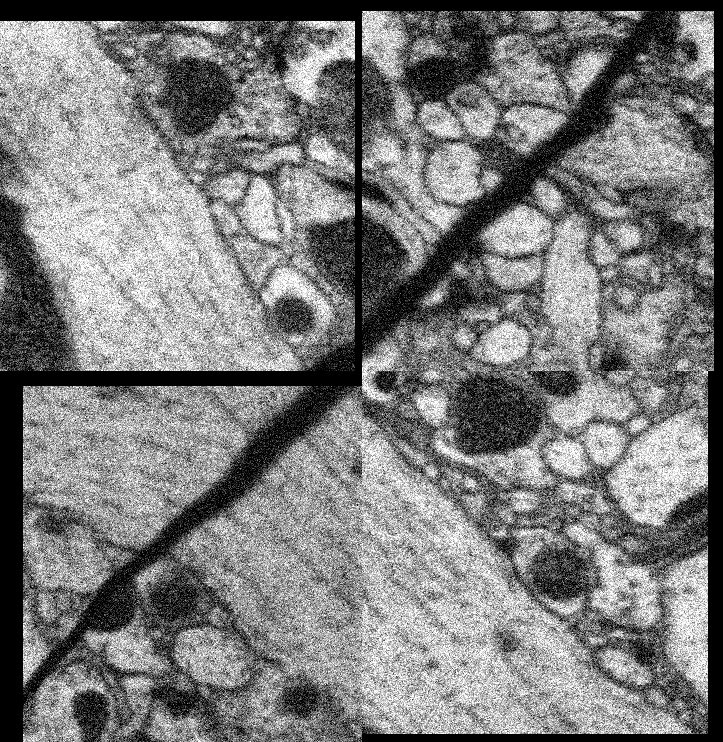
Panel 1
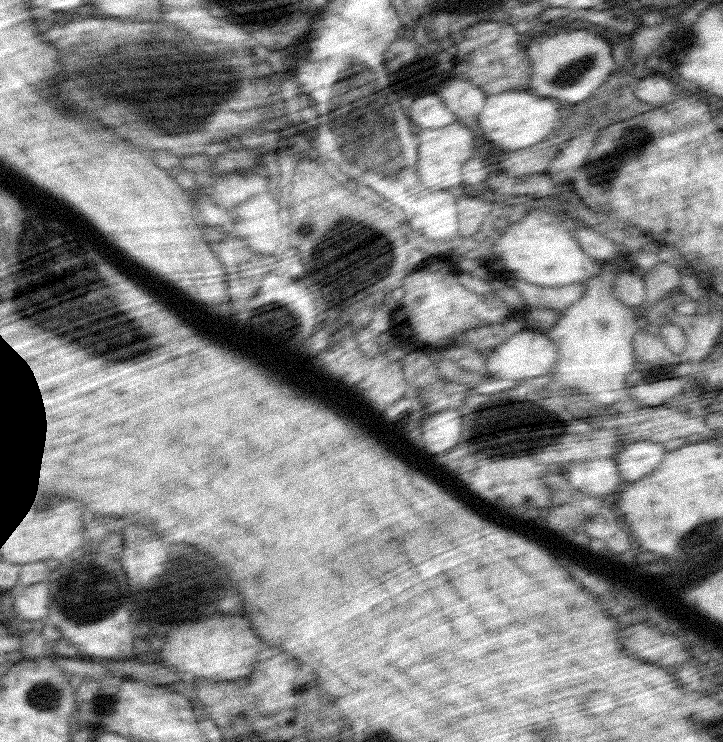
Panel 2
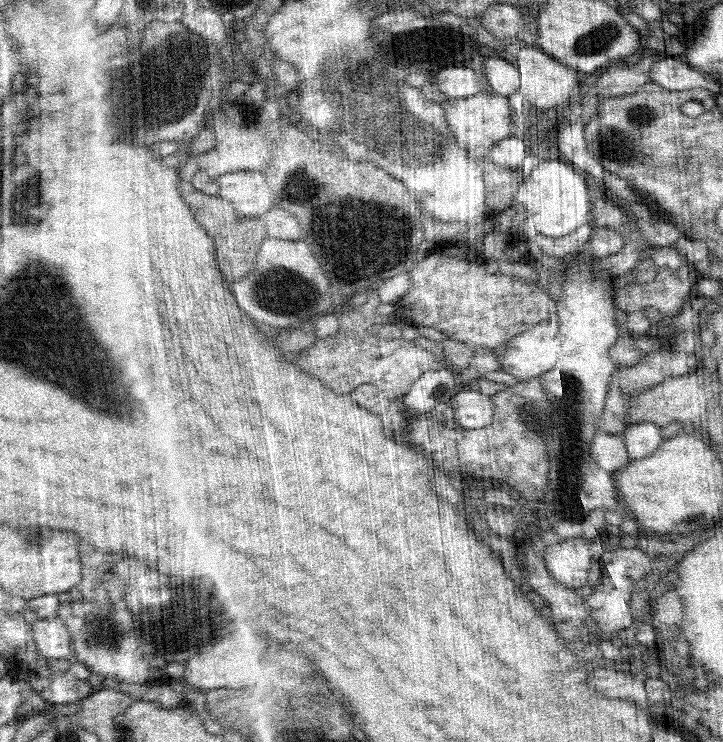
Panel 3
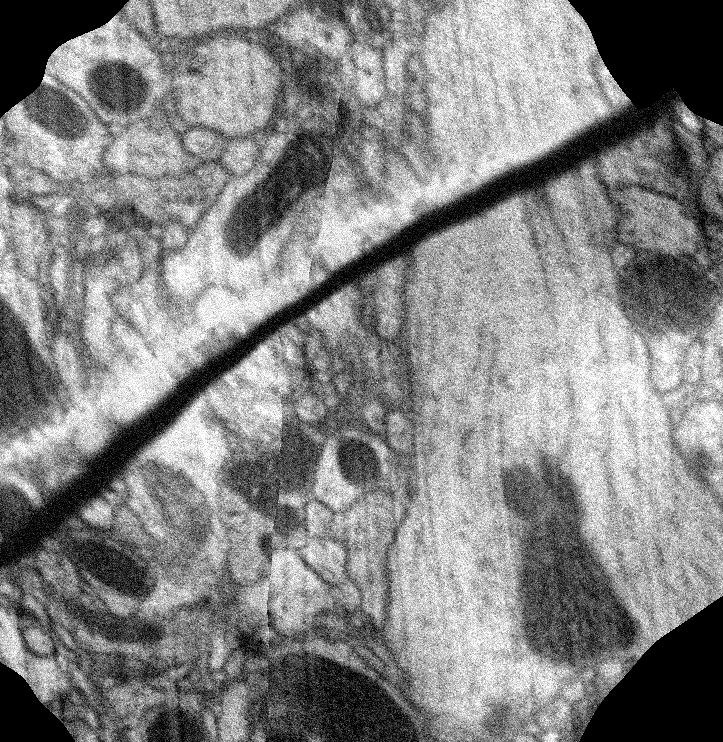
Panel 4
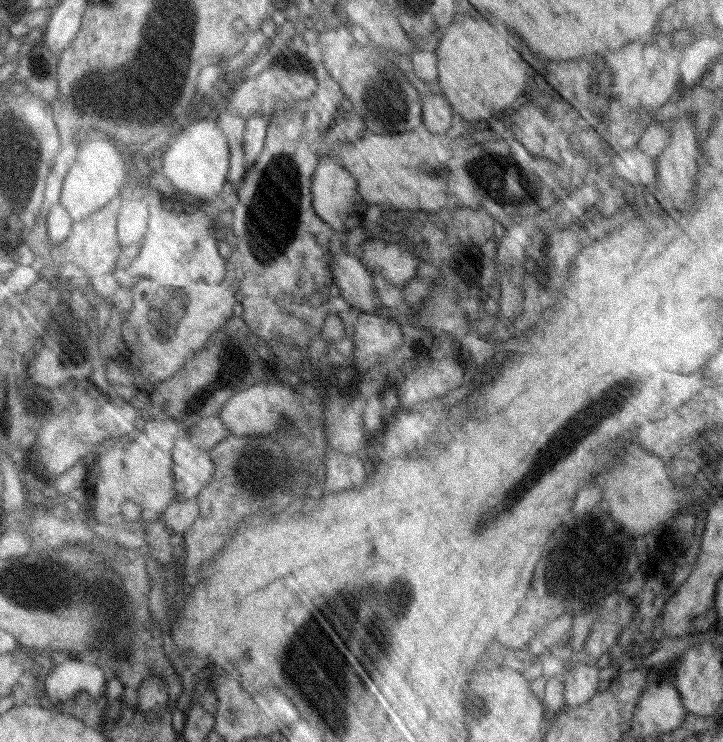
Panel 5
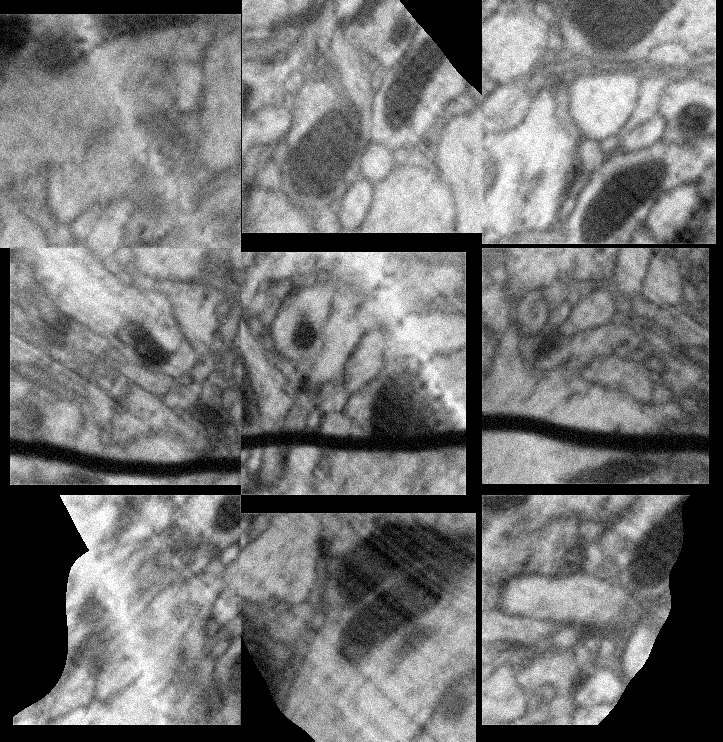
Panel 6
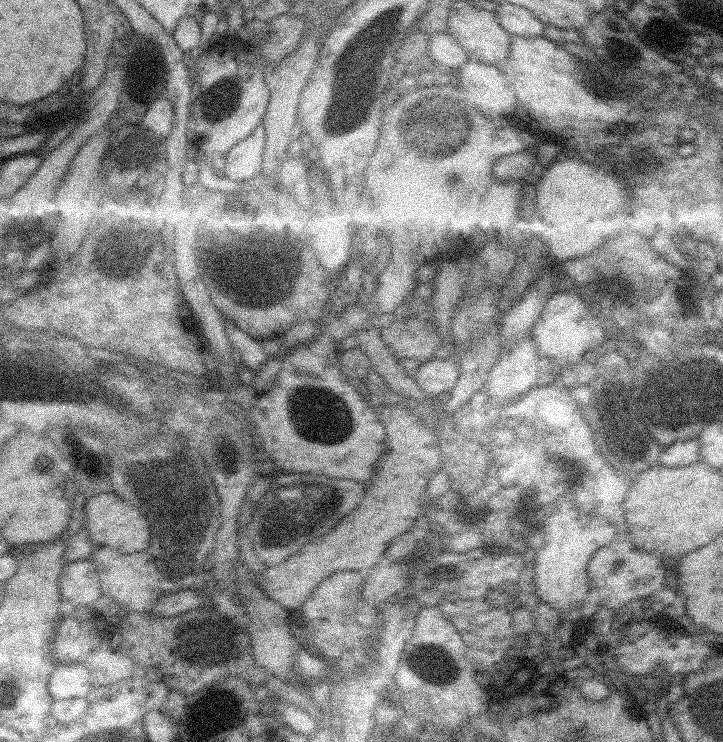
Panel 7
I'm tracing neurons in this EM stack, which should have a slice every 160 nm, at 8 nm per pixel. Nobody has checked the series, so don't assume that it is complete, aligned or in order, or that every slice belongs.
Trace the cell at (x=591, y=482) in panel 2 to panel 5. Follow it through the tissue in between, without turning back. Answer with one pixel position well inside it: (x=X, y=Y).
(x=438, y=111)

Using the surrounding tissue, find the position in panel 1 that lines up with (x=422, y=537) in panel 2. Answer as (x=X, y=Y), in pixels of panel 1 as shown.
(x=398, y=559)

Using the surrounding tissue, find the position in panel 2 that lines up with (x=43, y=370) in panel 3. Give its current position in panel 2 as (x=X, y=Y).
(x=71, y=338)

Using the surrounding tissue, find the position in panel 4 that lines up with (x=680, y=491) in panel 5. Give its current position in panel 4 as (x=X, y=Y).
(x=672, y=197)

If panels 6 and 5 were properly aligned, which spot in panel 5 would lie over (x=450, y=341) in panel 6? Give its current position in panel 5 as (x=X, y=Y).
(x=263, y=402)

